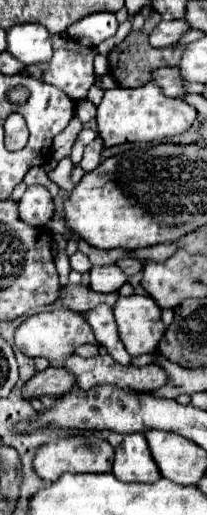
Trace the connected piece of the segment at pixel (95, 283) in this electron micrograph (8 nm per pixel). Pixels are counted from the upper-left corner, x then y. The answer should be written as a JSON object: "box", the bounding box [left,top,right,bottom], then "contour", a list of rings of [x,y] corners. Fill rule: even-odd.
{"box":[90,266,128,292],"contour":[[[94,266],[90,270],[90,288],[94,292],[116,292],[124,282],[128,282],[126,276],[122,276],[122,270],[118,266]]]}

